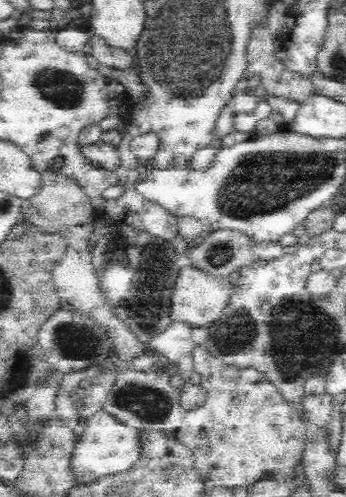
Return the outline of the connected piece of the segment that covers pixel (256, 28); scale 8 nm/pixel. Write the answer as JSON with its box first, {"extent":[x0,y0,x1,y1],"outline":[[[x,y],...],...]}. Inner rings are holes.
{"extent":[246,21,314,104],"outline":[[[259,21],[252,24],[251,34],[246,46],[246,59],[248,62],[246,74],[249,77],[259,75],[261,84],[265,88],[269,98],[273,96],[289,98],[300,104],[300,102],[303,102],[308,96],[314,93],[311,77],[288,71],[282,61],[275,58],[273,42],[275,42],[275,38],[266,27],[266,21]]]}

